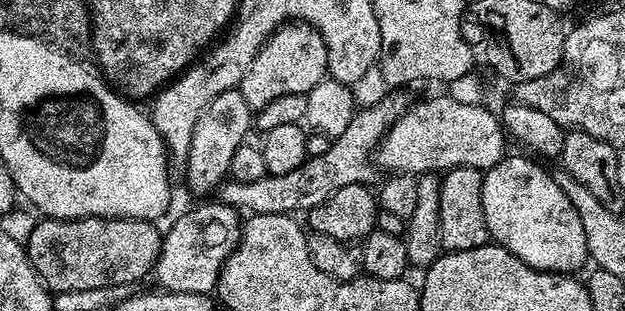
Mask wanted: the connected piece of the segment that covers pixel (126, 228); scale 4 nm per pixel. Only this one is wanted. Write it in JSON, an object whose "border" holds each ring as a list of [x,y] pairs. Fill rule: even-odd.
{"border":[[[45,217],[35,225],[31,237],[23,246],[35,273],[50,292],[101,289],[128,283],[137,285],[148,271],[150,274],[156,268],[163,238],[162,228],[159,229],[157,226],[156,222],[147,219],[104,219],[103,217],[51,219]]]}

